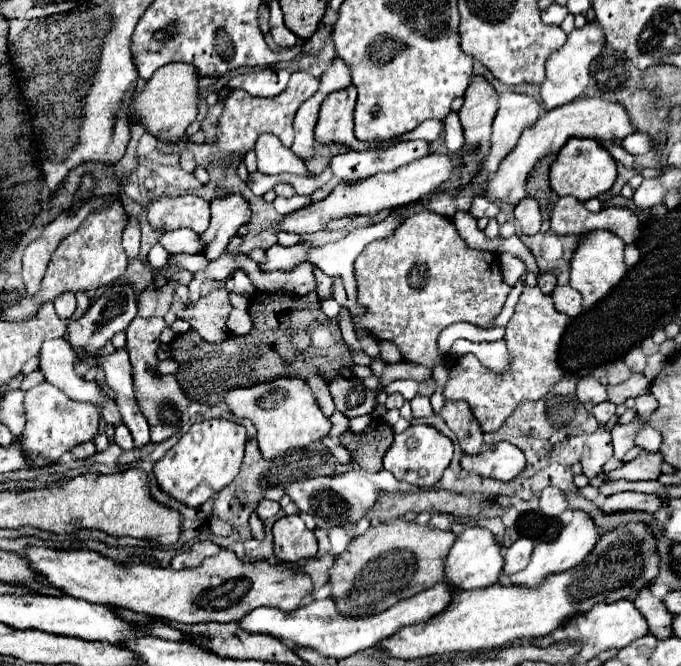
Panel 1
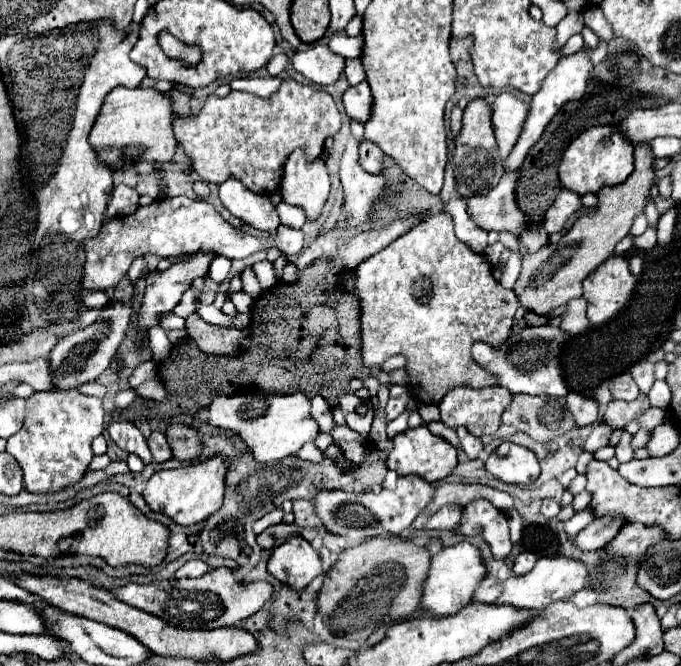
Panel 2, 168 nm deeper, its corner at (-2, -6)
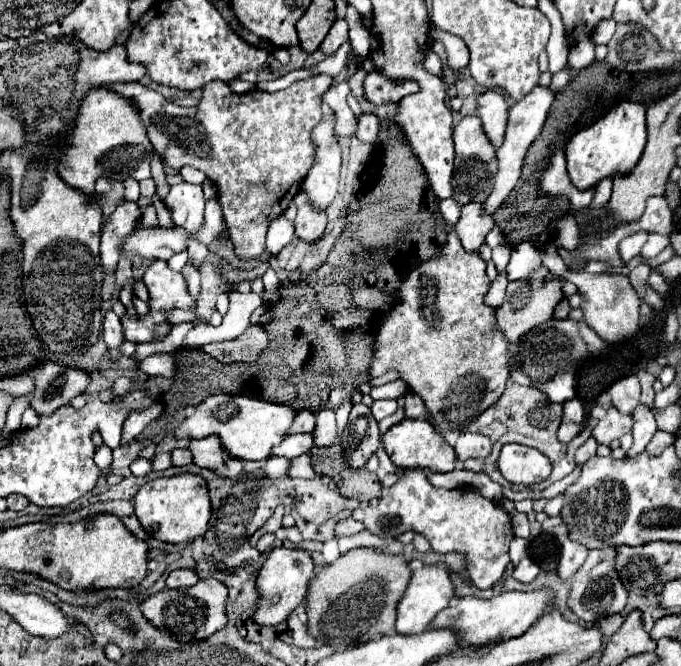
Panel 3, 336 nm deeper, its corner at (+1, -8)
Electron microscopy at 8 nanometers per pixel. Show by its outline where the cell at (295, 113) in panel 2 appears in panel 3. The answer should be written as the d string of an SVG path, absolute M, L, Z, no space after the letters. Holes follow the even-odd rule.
M319 74L294 82L288 90L252 90L236 94L220 80L204 86L204 96L194 116L168 118L168 98L140 82L106 86L132 98L144 116L154 150L176 170L184 164L202 170L218 186L226 228L234 248L244 258L260 258L266 248L266 230L272 218L286 210L288 200L298 194L302 180L314 164L314 142L310 134L322 122L322 94L333 78Z

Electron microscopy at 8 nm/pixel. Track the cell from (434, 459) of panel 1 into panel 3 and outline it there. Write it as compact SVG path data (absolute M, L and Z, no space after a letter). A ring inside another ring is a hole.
M404 418L400 424L392 426L384 436L382 436L382 444L390 456L390 460L398 466L398 468L428 468L430 472L450 472L456 468L456 454L450 446L444 444L442 436L430 426L428 420L416 418Z

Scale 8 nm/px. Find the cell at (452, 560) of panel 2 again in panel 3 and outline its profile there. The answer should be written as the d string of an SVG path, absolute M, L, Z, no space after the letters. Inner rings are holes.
M432 564L432 566L420 568L420 570L414 570L408 590L404 592L402 600L398 602L396 630L400 634L420 634L432 626L434 616L438 612L442 612L454 598L454 584L452 584L450 576L452 576L452 572L446 564Z

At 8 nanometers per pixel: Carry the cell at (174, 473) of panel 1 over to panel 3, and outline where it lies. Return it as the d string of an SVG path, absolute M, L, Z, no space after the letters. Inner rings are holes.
M180 474L170 478L156 478L146 482L134 496L136 516L148 534L164 542L190 542L208 530L212 516L212 504L208 494L208 484L202 476Z

